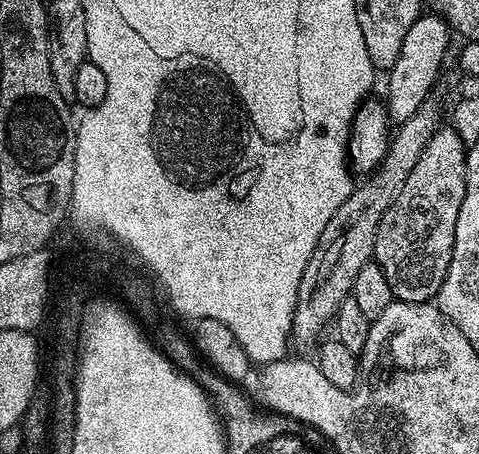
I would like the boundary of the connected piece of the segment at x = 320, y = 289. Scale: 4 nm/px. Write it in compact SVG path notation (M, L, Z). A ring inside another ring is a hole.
M426 98L424 104L420 104L420 108L416 108L416 112L412 112L412 116L408 116L408 120L404 120L393 131L386 155L377 168L362 181L364 183L355 185L348 200L336 208L324 232L320 232L320 240L308 260L308 268L304 268L300 292L296 292L296 308L290 329L290 346L295 355L309 355L309 350L311 353L319 345L323 337L322 329L335 321L335 315L351 293L360 268L373 259L376 228L384 212L388 212L392 200L396 200L400 188L404 188L404 180L408 180L408 175L416 160L420 160L420 152L424 152L428 140L432 140L434 133L443 125L442 106L436 98Z

